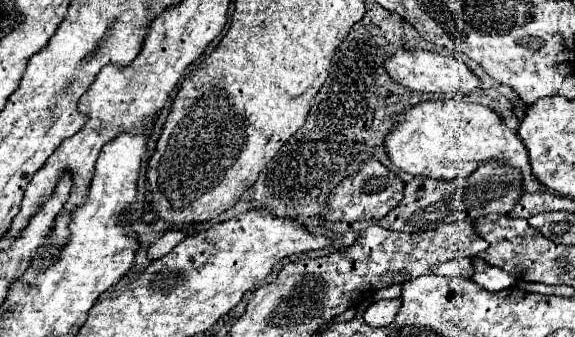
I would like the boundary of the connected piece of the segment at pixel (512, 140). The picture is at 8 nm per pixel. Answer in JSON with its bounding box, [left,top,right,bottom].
[386,101,540,193]

